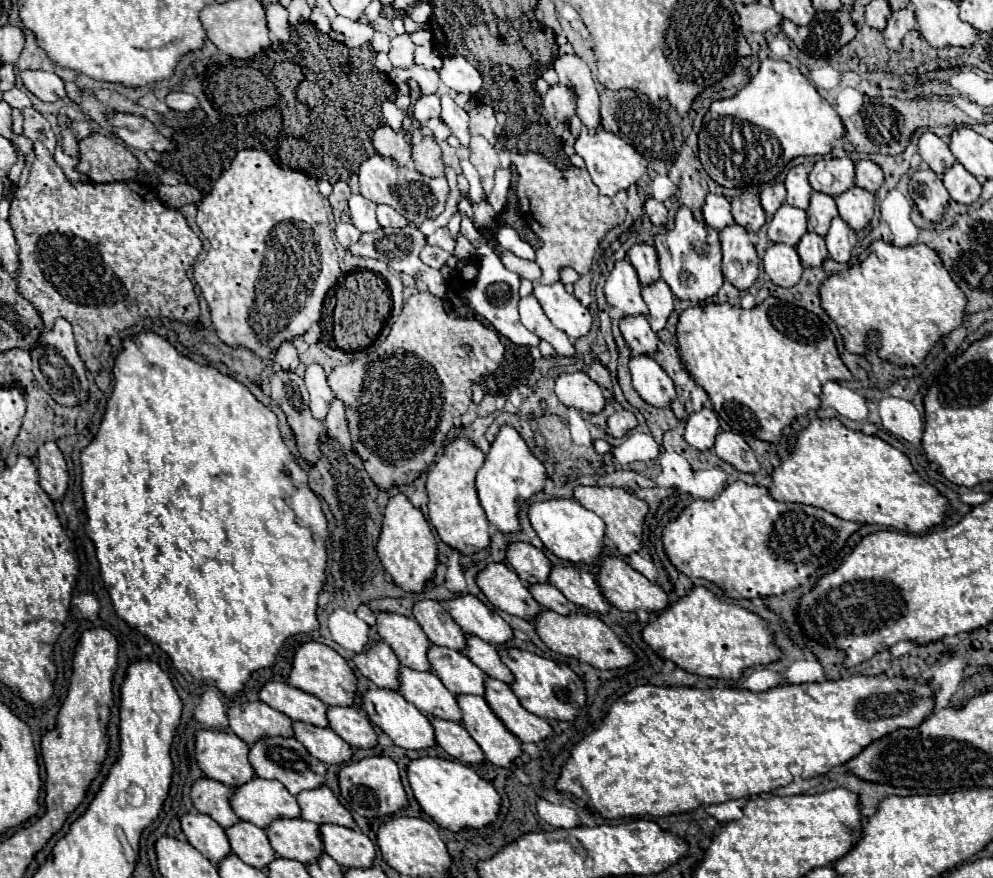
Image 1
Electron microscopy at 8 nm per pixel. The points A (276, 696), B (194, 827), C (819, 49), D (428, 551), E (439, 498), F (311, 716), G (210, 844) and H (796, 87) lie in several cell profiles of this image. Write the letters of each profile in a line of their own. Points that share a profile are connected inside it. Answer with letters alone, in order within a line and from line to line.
A F
B G
C
D
E
H

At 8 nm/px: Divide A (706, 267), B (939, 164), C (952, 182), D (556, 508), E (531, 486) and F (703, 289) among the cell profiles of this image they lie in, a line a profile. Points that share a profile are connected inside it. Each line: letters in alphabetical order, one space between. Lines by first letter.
A F
B
C
D
E

